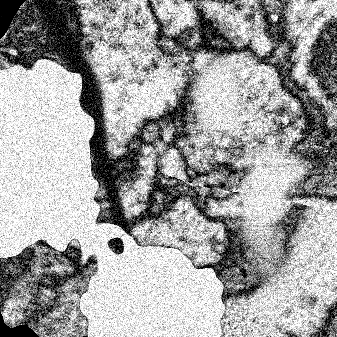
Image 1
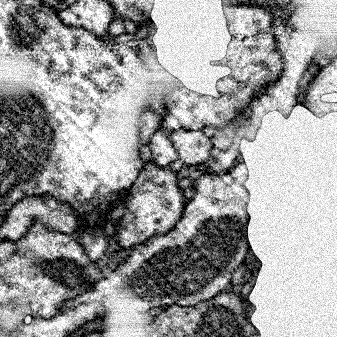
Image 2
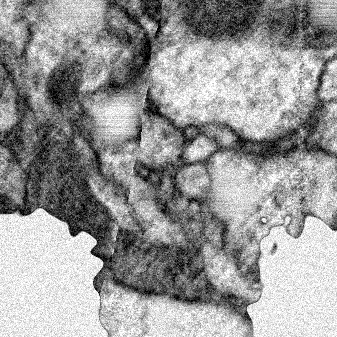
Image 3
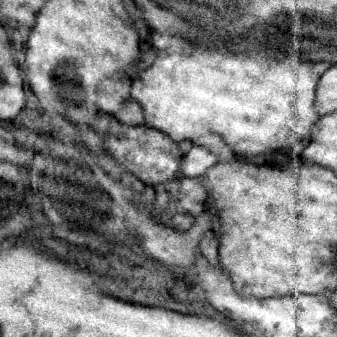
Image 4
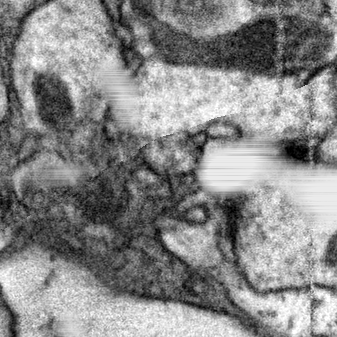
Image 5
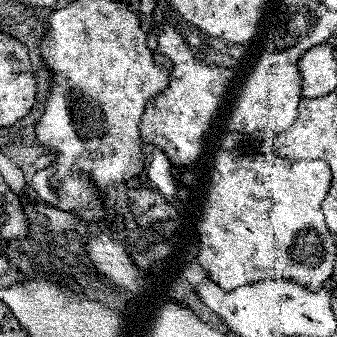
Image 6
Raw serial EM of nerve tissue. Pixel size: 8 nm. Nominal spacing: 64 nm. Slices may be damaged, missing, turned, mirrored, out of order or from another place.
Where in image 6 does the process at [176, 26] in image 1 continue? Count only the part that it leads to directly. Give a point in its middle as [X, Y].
[323, 74]

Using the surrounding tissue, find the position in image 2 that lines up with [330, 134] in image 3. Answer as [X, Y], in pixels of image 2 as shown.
[135, 14]

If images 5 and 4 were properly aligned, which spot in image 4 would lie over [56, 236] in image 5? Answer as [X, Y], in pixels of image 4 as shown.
[40, 243]

